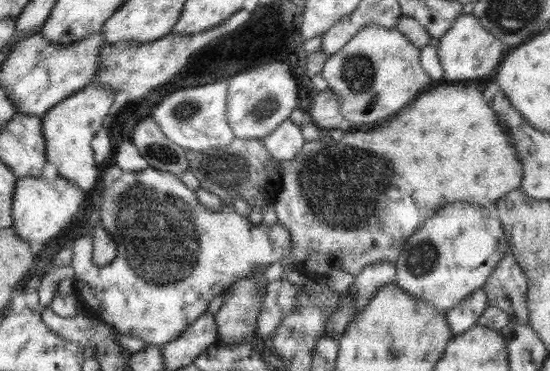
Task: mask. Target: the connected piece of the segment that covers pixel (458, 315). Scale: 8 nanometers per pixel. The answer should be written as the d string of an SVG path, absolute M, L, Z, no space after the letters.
M479 289L467 296L455 308L445 312L452 335L459 335L475 326L487 307L487 296L482 289Z

